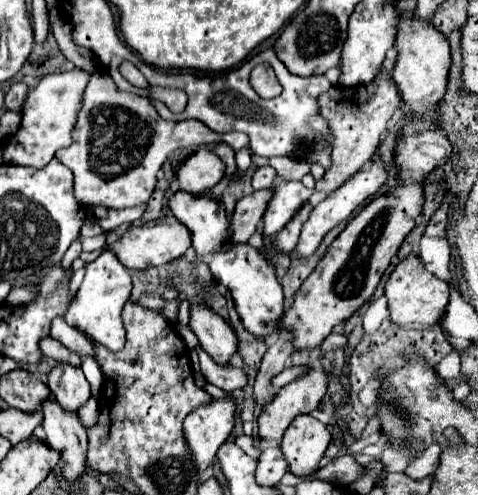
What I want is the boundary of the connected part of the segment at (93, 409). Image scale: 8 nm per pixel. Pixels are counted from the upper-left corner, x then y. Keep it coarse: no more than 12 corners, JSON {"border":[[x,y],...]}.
{"border":[[92,396],[80,408],[80,422],[84,428],[96,426],[100,406]]}

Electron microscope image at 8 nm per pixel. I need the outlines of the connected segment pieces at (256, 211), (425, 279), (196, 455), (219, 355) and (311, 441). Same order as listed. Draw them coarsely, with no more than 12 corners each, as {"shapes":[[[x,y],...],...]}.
{"shapes":[[[274,194],[244,196],[232,216],[232,242],[248,242]],[[418,256],[386,282],[390,320],[432,326],[444,316],[450,284]],[[230,394],[184,420],[198,476],[234,428]],[[190,306],[190,328],[218,366],[238,338],[208,306]],[[300,416],[280,442],[294,476],[310,476],[330,444],[330,430]]]}

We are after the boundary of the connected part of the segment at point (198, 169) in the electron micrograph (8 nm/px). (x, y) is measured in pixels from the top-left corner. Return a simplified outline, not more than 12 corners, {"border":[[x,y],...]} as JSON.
{"border":[[208,148],[176,172],[180,190],[202,194],[222,180],[224,164]]}

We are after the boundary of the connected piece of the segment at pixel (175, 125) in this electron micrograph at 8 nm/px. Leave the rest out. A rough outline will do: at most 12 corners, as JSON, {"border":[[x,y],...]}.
{"border":[[94,72],[72,144],[56,158],[84,208],[148,202],[178,148],[226,142],[285,180],[304,160],[265,158],[246,134],[162,120]]}

